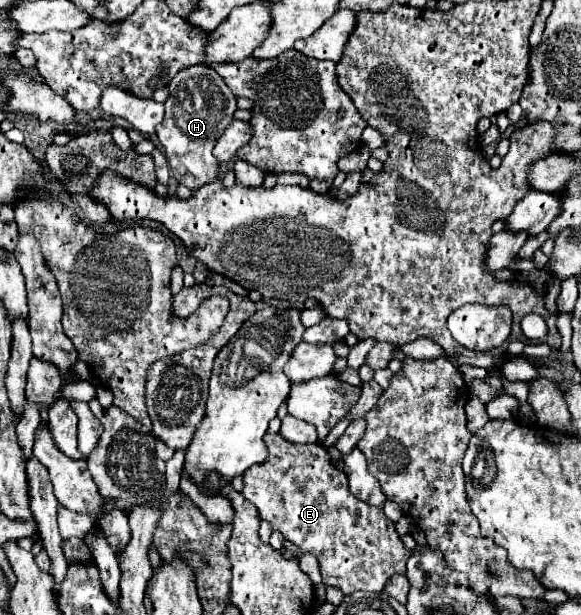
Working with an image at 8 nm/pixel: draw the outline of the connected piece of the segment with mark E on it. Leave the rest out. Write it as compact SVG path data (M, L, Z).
M268 433L266 443L268 461L264 461L264 465L254 465L252 469L248 469L248 473L244 473L242 495L256 505L260 519L268 521L272 529L280 531L302 553L310 553L318 559L324 585L334 585L342 589L344 595L350 595L358 589L380 593L392 575L406 571L406 561L412 551L404 547L400 535L396 533L396 525L384 515L382 509L360 501L348 489L346 473L338 471L332 465L330 455L322 443L288 445L288 441L280 437L280 433Z

